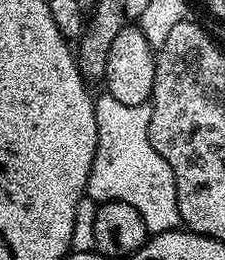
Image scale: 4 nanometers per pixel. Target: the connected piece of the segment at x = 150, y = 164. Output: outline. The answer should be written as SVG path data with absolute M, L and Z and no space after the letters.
M150 105L124 106L119 113L123 114L98 111L97 148L87 177L86 197L96 204L124 202L137 208L141 220L145 220L148 235L180 229L173 168L169 168L157 148L149 144Z

